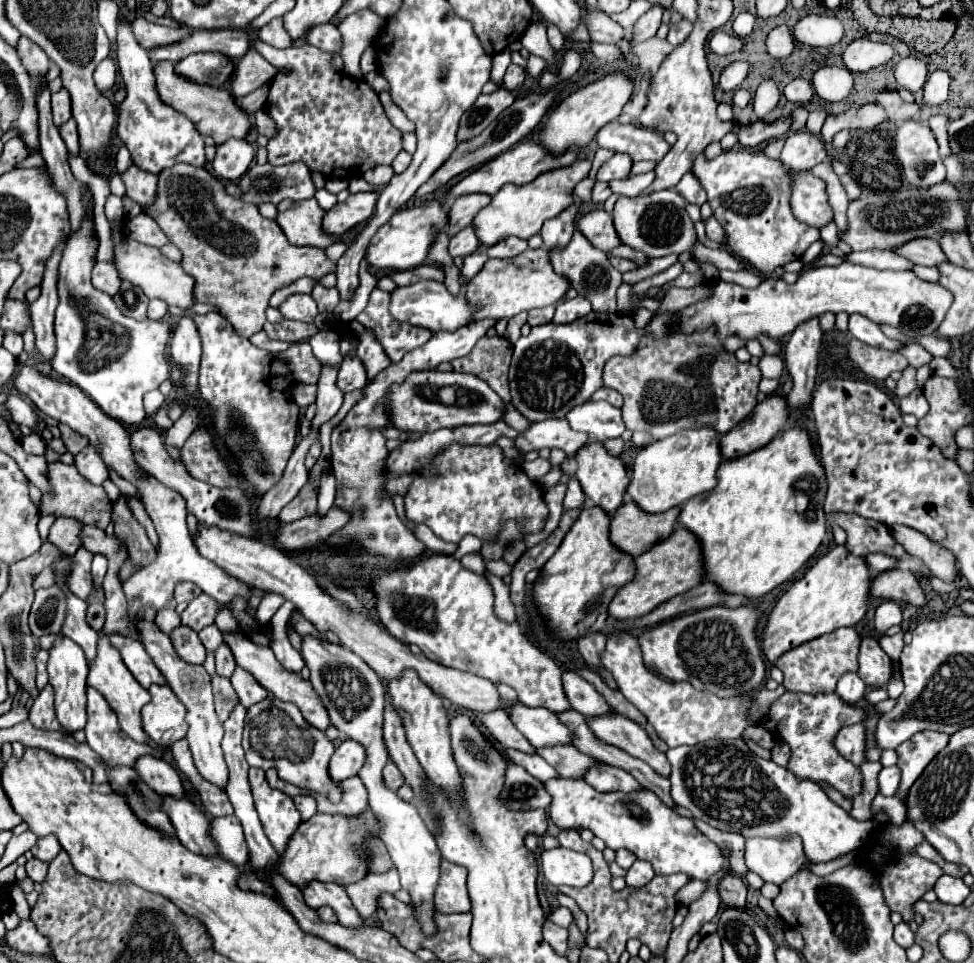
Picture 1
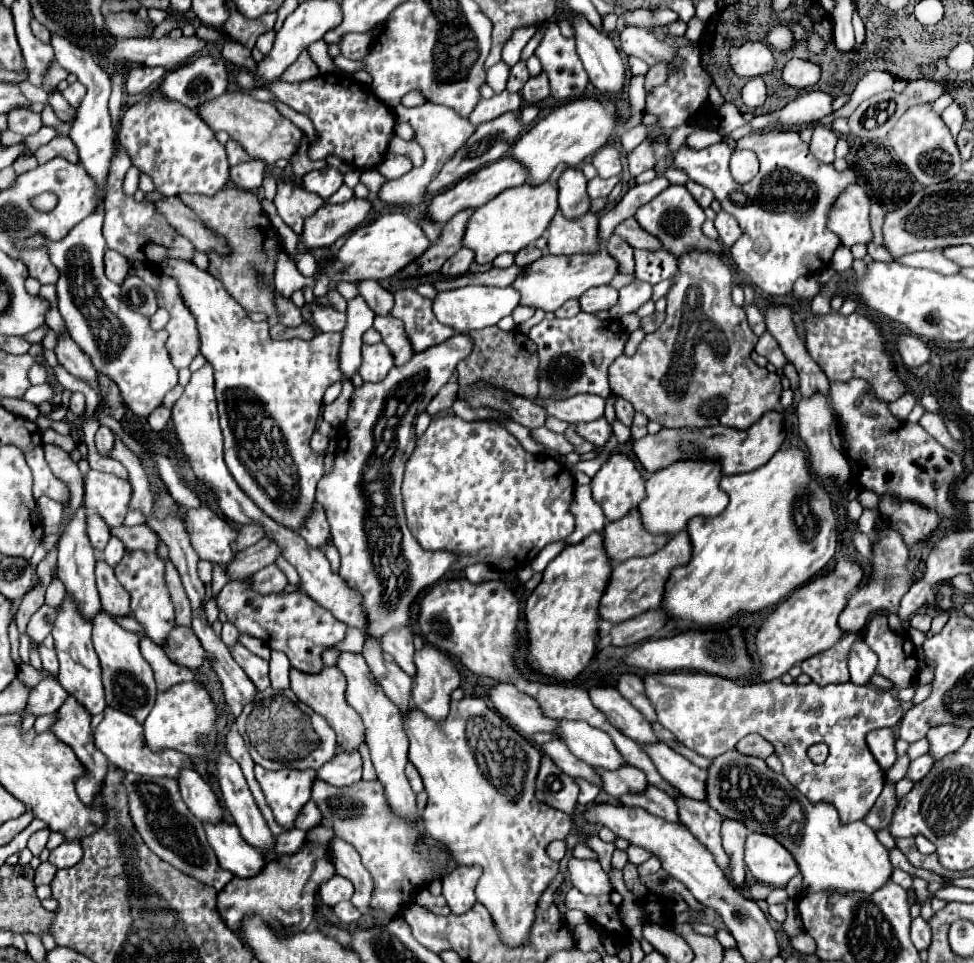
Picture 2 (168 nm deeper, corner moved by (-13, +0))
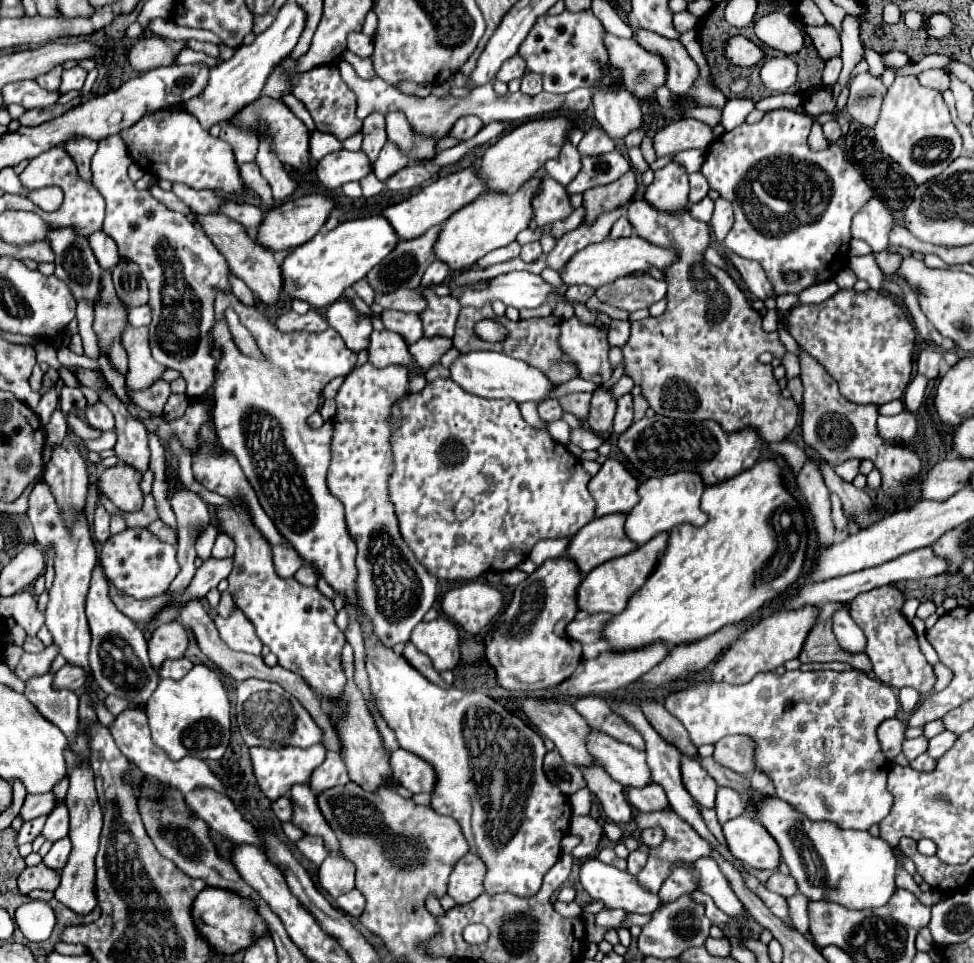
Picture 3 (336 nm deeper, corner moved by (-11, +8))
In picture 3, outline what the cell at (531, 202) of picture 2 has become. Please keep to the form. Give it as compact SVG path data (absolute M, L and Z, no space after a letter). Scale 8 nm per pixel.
M533 176L521 190L513 194L503 194L497 190L485 192L475 202L457 210L445 224L435 244L435 256L449 264L451 270L465 270L473 266L479 258L489 254L491 250L503 248L515 240L515 236L529 228L533 220L533 198L541 192L541 176Z

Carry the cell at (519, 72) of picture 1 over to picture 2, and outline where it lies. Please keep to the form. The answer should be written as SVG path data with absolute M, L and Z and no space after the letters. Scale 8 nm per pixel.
M521 60L511 68L511 74L509 74L509 80L507 80L507 90L509 92L519 92L527 80L529 80L529 72L527 72L525 62Z

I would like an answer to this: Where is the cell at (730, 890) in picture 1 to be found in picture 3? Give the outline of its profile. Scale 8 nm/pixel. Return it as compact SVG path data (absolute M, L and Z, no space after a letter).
M773 872L771 878L765 882L765 888L771 892L777 892L781 896L793 896L797 892L797 884L791 876L785 876L781 872Z

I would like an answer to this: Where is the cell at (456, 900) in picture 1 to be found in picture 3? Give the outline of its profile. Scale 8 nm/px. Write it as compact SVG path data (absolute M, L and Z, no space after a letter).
M467 854L455 864L455 870L449 876L447 894L457 904L467 904L483 892L483 876L485 864L481 862L481 858L477 858L475 854Z

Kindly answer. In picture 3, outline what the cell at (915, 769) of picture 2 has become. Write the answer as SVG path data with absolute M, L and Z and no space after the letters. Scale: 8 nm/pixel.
M947 730L945 732L941 732L939 736L935 736L935 738L931 738L929 740L929 746L927 746L927 756L931 756L931 758L939 758L941 754L945 754L951 746L953 746L953 742L957 740L957 736L953 736L953 734L949 734Z

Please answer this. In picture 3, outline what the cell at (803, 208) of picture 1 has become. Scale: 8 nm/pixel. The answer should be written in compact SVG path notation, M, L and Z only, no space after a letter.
M873 196L865 206L853 216L851 224L851 236L857 240L867 242L873 252L881 252L887 248L887 234L893 226L891 212L883 206L883 202Z

